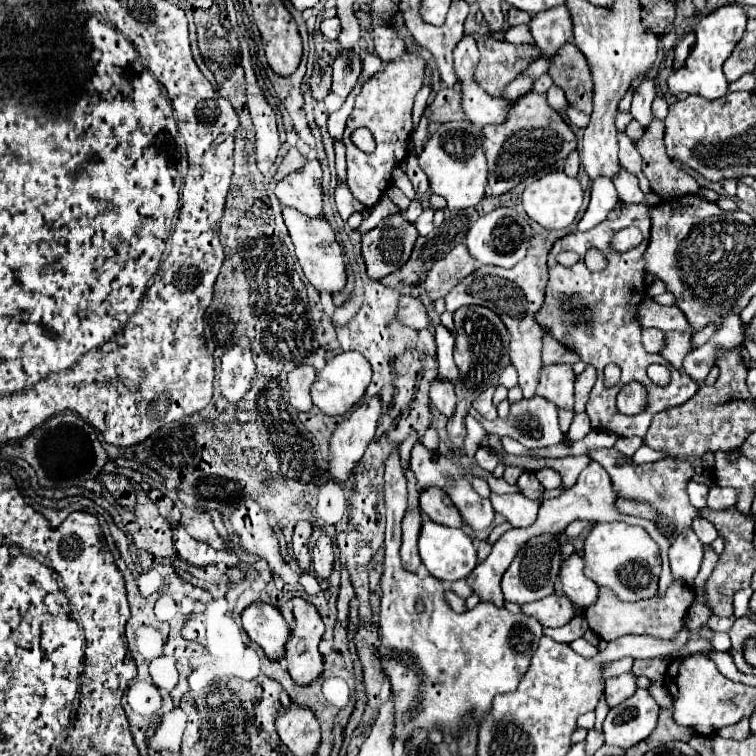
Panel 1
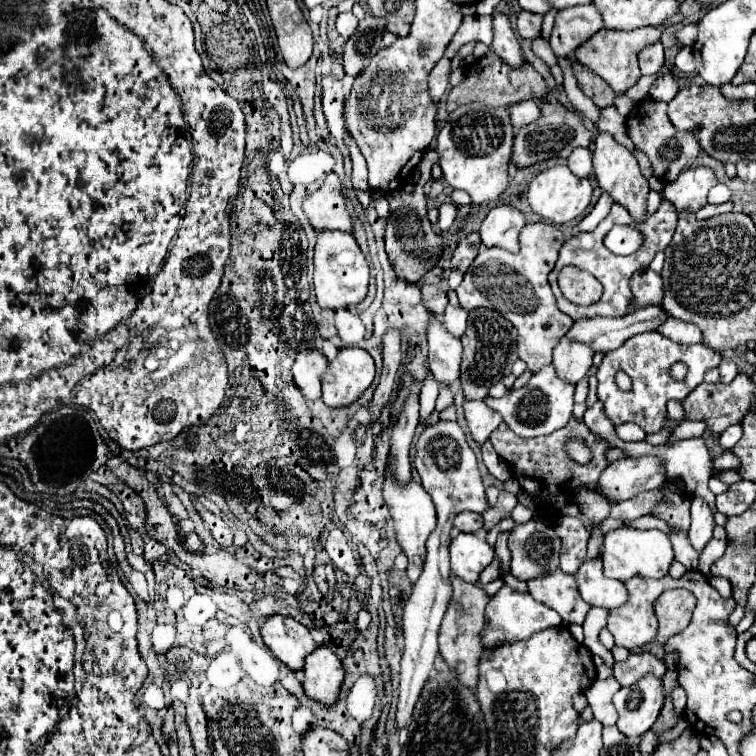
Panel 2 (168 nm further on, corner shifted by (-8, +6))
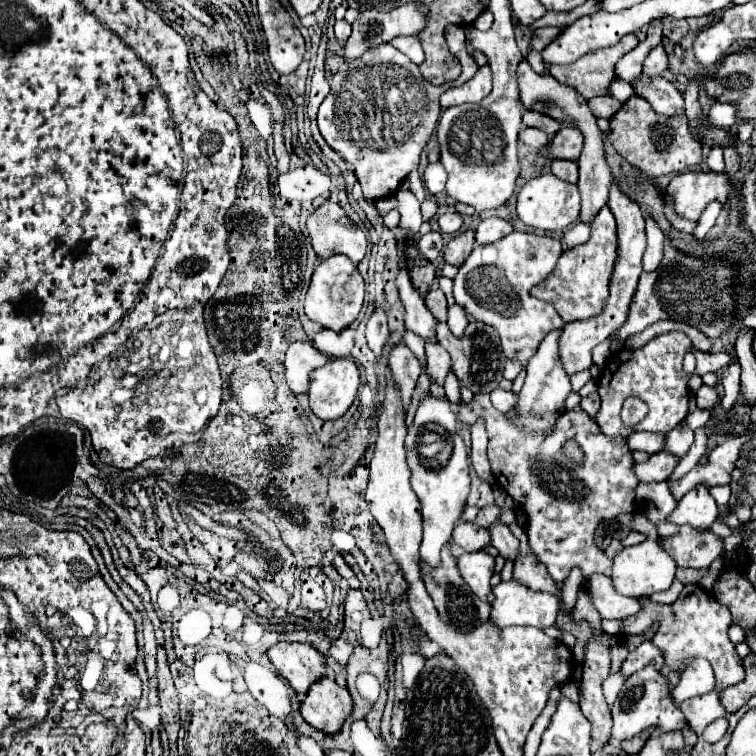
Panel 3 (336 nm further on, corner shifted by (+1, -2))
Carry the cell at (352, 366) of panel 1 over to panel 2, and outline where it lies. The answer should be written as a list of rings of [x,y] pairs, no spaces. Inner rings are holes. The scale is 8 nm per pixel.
[[[359,347],[339,349],[337,357],[329,361],[329,367],[321,377],[325,405],[329,407],[351,405],[373,383],[373,377],[375,361],[365,349]]]

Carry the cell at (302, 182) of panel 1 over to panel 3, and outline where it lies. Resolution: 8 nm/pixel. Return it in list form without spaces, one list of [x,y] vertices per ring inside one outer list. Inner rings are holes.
[[[330,199],[322,203],[322,207],[308,217],[306,225],[312,247],[320,259],[328,259],[340,253],[358,265],[366,255],[368,241],[364,231],[352,223],[338,203]]]

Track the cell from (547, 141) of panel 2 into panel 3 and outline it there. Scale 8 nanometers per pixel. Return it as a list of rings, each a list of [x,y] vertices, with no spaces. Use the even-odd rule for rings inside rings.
[[[562,127],[554,135],[550,143],[550,151],[546,151],[546,155],[550,157],[572,159],[572,161],[576,161],[580,153],[582,153],[582,133],[576,127]]]

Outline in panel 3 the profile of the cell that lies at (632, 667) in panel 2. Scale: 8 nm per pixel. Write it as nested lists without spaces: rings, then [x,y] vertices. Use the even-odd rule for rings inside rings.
[[[644,641],[634,651],[630,651],[628,659],[622,663],[622,673],[624,677],[630,677],[632,673],[644,669],[646,665],[654,665],[656,669],[662,669],[664,665],[664,653],[652,641]]]

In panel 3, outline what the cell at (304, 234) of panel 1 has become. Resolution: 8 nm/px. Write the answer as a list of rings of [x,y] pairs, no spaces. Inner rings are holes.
[[[332,255],[330,259],[318,261],[310,289],[306,293],[304,311],[310,321],[316,321],[322,327],[340,333],[346,327],[350,327],[350,323],[358,317],[362,309],[362,299],[364,299],[364,279],[358,273],[356,265],[350,263],[350,259],[346,259],[344,255]]]

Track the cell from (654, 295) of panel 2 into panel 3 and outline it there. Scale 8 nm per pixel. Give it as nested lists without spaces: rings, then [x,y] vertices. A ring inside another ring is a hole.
[[[612,183],[608,207],[618,223],[618,257],[616,257],[616,265],[614,265],[614,271],[610,277],[610,295],[602,307],[600,315],[564,325],[564,333],[560,339],[560,359],[562,359],[564,371],[568,371],[568,375],[574,375],[578,371],[592,367],[592,349],[598,343],[602,343],[606,337],[612,337],[618,327],[622,327],[622,323],[626,321],[628,309],[630,309],[630,299],[634,297],[634,289],[638,285],[638,277],[642,273],[640,261],[642,261],[642,253],[646,247],[646,233],[644,233],[644,217],[642,217],[638,203],[628,199],[620,191],[620,187],[616,183]]]

